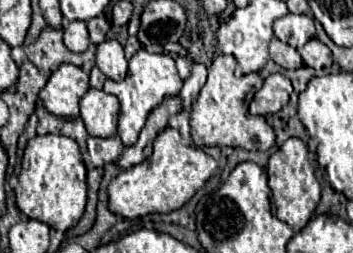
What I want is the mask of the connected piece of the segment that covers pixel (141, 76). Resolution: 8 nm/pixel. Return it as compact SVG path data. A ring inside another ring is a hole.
M144 48L138 50L128 62L128 74L124 80L114 82L106 80L104 92L114 94L120 100L120 116L118 116L118 136L122 138L124 146L132 146L138 140L140 130L146 124L150 110L162 102L164 96L176 94L182 88L182 80L174 66L174 58L170 54L150 54Z

